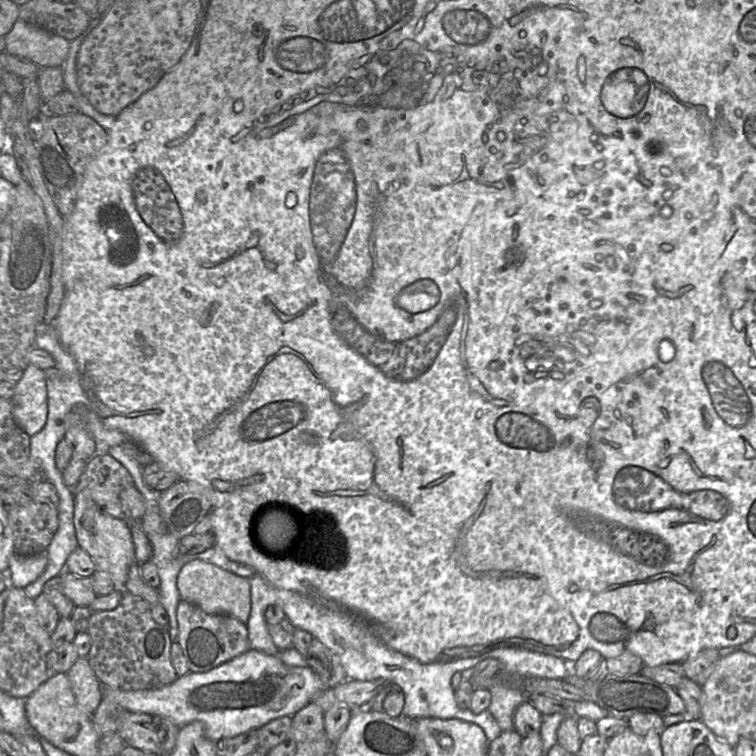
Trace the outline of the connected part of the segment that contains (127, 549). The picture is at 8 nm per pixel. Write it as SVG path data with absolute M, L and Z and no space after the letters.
M74 492L74 527L78 547L91 556L96 571L109 573L116 584L116 590L125 589L129 568L137 562L128 521L113 518L102 512L90 495Z

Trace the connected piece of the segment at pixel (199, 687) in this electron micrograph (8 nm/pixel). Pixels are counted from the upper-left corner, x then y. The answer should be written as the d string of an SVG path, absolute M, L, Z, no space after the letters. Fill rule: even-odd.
M250 649L208 672L189 672L161 688L124 691L103 686L102 697L105 696L129 712L146 713L153 718L169 718L179 728L193 721L200 721L204 725L205 736L217 742L220 739L231 738L252 729L259 729L273 719L293 716L326 688L332 687L327 687L311 667L290 667L273 656Z

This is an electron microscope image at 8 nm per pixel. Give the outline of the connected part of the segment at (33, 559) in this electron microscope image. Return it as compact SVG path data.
M46 550L29 557L14 554L6 572L10 586L24 588L34 582L45 570L48 563Z

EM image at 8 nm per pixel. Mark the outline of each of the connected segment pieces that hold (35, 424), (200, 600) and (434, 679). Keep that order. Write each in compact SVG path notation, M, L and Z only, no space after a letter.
M27 365L12 397L12 416L17 426L30 437L40 432L47 421L47 379L44 370Z
M192 560L179 572L177 588L182 600L185 600L208 614L225 614L247 624L251 612L251 594L249 581L226 571L212 563Z
M403 654L406 662L402 664L393 664L385 662L381 665L381 671L378 676L367 679L368 681L382 680L393 682L401 687L404 692L404 708L402 716L408 719L418 718L439 718L439 719L459 719L471 722L480 726L487 736L489 742L497 738L502 730L497 721L488 710L479 714L474 714L469 708L461 708L455 699L455 690L451 686L451 678L456 672L469 672L480 661L481 657L461 658L445 662L424 663L406 654Z

